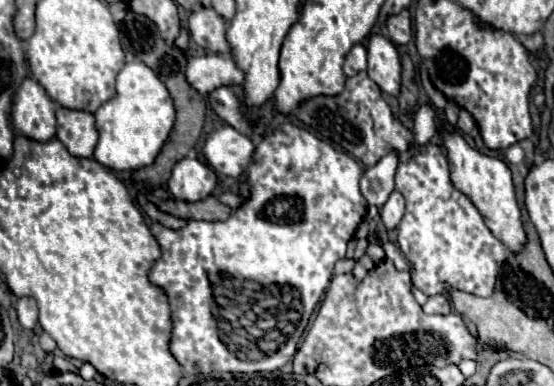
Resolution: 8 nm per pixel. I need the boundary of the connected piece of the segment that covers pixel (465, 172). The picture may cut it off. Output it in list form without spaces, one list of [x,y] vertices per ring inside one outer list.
[[[449,130],[449,134],[445,136],[443,148],[447,150],[447,156],[449,156],[453,184],[465,196],[471,198],[471,202],[477,206],[477,210],[485,218],[485,224],[491,230],[491,234],[495,238],[499,238],[511,252],[515,252],[515,254],[521,252],[521,248],[525,248],[525,244],[527,244],[527,236],[525,236],[525,228],[521,222],[521,210],[519,210],[519,204],[515,198],[515,186],[513,186],[509,166],[499,158],[491,158],[491,156],[477,152],[453,130]]]

